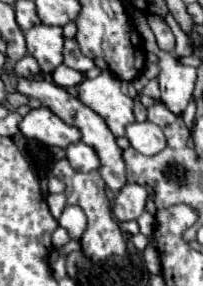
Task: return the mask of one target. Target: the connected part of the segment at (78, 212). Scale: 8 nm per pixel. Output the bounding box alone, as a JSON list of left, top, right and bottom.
[59,206,87,240]

